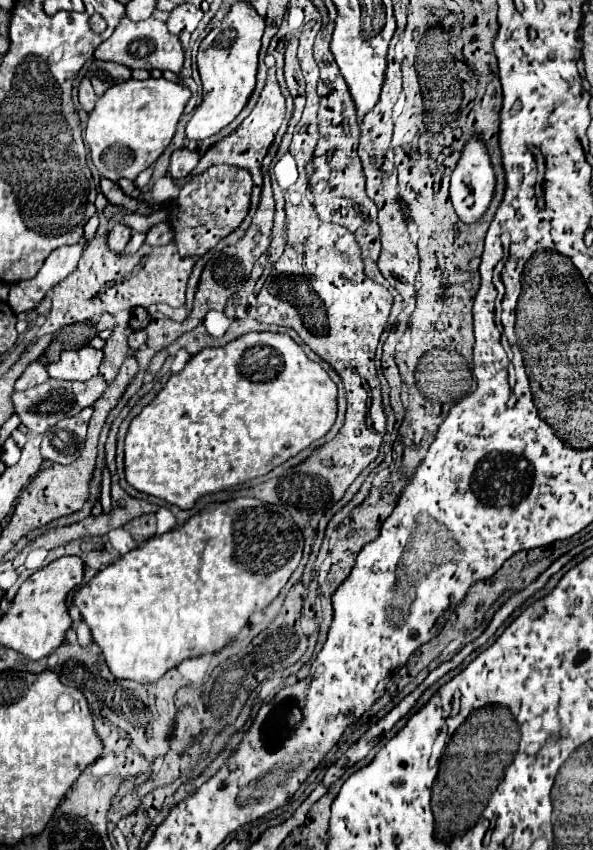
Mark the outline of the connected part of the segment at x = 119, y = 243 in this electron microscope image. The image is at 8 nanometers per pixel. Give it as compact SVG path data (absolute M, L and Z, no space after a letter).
M115 224L113 226L113 230L109 232L109 236L107 236L107 244L109 244L109 248L113 250L113 252L123 252L125 250L125 246L129 244L129 240L131 240L131 228L129 226L125 226L125 224Z

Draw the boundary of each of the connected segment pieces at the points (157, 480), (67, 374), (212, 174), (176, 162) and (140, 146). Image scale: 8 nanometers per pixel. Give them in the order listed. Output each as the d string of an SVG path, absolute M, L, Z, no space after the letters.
M249 332L249 334L229 342L223 348L205 348L199 354L195 354L183 368L183 372L173 374L169 378L169 382L163 386L163 390L157 394L157 398L147 408L143 408L143 412L139 416L133 418L127 438L125 438L125 476L127 476L127 482L133 488L137 488L139 492L157 496L169 504L175 504L175 506L187 510L187 508L193 508L201 496L215 494L215 492L233 488L237 484L243 484L247 480L253 480L257 476L269 474L273 468L281 466L285 460L297 456L301 450L309 448L315 440L323 438L335 424L335 418L337 418L337 386L317 362L307 358L307 354L303 352L303 348L297 342L287 334Z
M83 346L79 350L65 350L59 362L45 362L51 378L59 380L77 380L85 382L99 374L99 366L103 362L103 350L95 350L91 346Z
M217 164L207 168L203 174L193 176L179 192L175 212L169 218L169 224L175 234L175 244L181 256L203 256L219 240L235 232L245 220L251 204L253 178L249 170Z
M179 148L173 152L171 156L171 166L169 166L169 174L179 180L179 178L187 178L193 168L199 162L199 152L197 150L189 150L189 148Z
M131 78L123 84L111 86L97 100L85 130L85 142L89 144L91 160L99 174L113 182L119 178L135 180L139 172L149 168L169 146L189 98L191 90L187 86L167 82L165 78Z

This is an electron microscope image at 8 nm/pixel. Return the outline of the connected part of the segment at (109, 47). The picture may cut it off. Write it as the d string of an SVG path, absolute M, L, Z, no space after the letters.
M121 18L119 26L111 34L109 40L105 40L93 54L97 60L103 62L117 62L123 64L131 70L145 68L145 70L171 70L171 72L181 72L183 68L183 48L177 36L169 34L167 24L161 20L143 20L143 22L133 22L131 18Z

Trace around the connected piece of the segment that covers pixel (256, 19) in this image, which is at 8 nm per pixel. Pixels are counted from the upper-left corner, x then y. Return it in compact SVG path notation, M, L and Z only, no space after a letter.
M235 2L221 26L213 28L201 42L197 52L197 70L203 84L203 102L195 108L185 134L189 140L205 140L225 128L245 108L257 74L257 54L261 48L261 36L265 30L263 16L249 2Z

